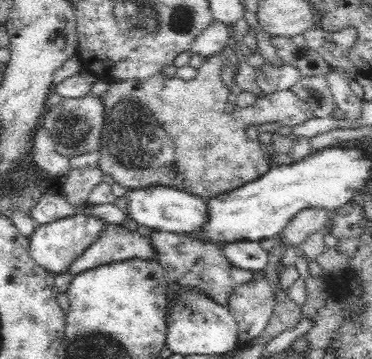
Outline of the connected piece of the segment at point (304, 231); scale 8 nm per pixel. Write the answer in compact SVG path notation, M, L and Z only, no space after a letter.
M323 207L304 208L287 223L281 232L283 249L287 246L301 246L310 235L321 232L332 212Z

